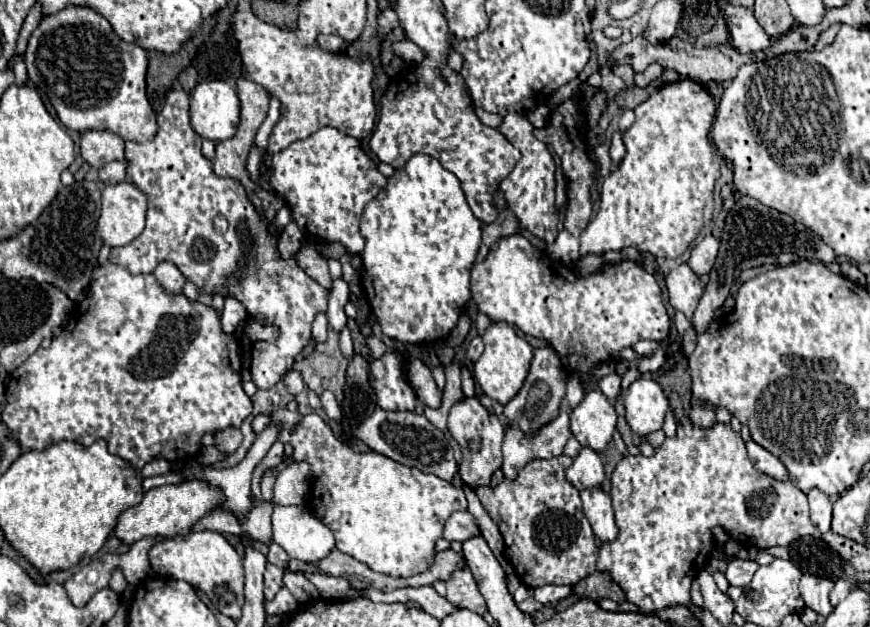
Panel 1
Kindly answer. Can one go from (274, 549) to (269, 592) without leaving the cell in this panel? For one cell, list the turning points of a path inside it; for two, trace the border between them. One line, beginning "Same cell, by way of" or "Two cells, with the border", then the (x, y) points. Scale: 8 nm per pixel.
Two cells, with the border (267, 563), (271, 563), (271, 565), (275, 565), (276, 567), (279, 567), (280, 569), (284, 570)

